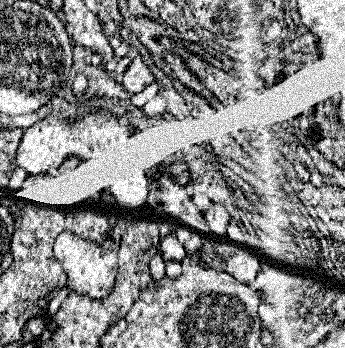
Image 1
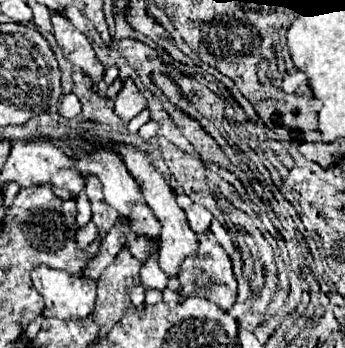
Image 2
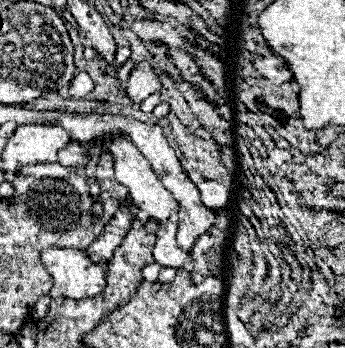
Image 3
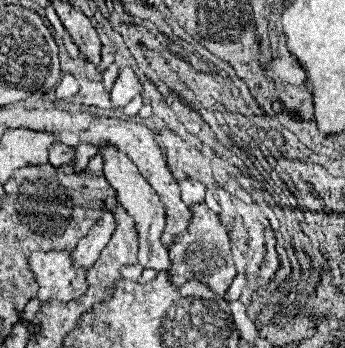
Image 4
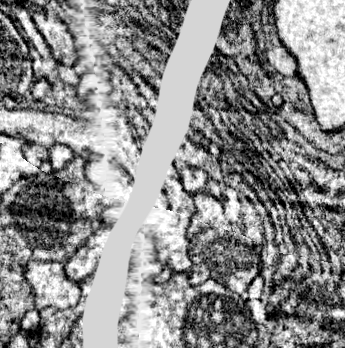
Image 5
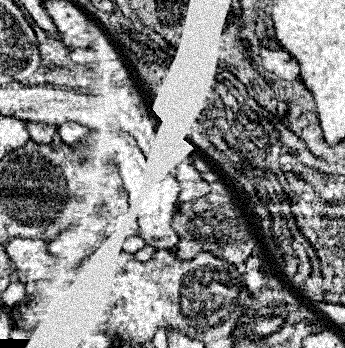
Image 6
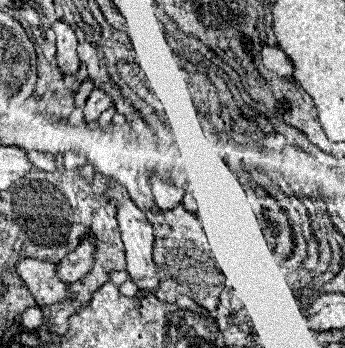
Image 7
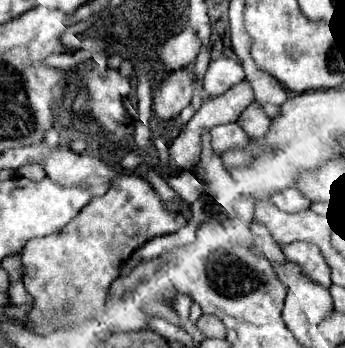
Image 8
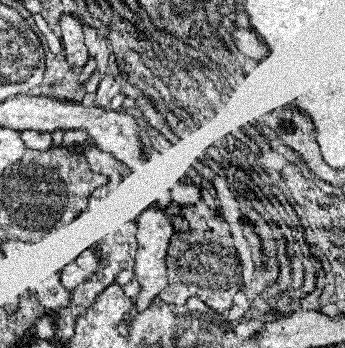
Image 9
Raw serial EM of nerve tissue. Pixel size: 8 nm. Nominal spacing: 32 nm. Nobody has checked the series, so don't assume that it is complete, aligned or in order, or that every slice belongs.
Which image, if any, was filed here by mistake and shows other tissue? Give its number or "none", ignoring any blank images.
8

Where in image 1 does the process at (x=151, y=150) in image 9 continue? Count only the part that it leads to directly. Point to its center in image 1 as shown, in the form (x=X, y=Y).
(x=218, y=217)

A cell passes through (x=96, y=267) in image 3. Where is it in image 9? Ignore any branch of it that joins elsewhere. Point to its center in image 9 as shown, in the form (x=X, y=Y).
(x=44, y=284)

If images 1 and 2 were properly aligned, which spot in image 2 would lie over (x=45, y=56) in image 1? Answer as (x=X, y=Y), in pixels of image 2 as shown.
(x=34, y=73)

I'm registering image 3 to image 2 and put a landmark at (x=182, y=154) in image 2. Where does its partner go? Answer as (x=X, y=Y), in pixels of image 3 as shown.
(x=194, y=132)

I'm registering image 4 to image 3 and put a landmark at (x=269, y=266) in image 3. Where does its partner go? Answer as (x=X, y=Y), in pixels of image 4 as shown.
(x=285, y=265)

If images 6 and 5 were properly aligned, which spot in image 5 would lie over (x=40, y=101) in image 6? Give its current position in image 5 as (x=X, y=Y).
(x=31, y=123)

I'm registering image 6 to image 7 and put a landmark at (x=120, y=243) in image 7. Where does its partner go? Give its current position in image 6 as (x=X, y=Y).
(x=123, y=206)

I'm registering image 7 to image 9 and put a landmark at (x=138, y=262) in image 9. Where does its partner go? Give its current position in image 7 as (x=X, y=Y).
(x=126, y=262)

